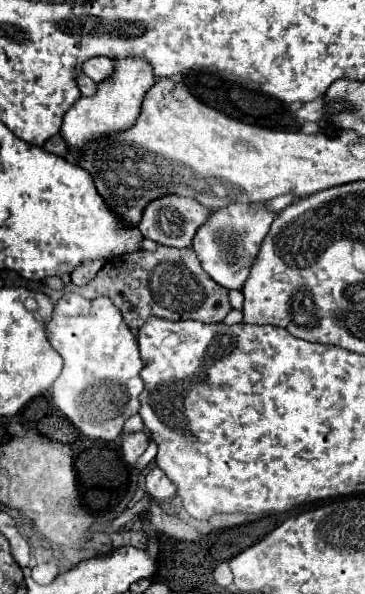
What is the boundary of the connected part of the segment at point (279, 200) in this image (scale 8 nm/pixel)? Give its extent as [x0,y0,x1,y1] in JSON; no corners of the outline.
[266,195,296,213]

